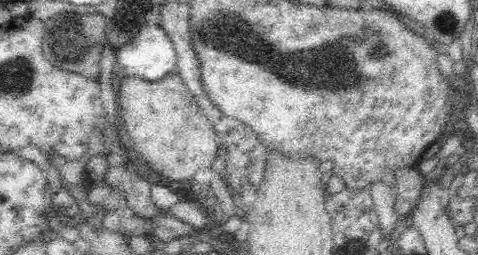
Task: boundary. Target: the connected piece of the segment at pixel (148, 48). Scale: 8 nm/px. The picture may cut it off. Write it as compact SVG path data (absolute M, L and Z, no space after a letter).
M142 26L115 55L120 66L124 66L122 74L134 75L148 82L162 80L177 68L173 40L162 28Z

